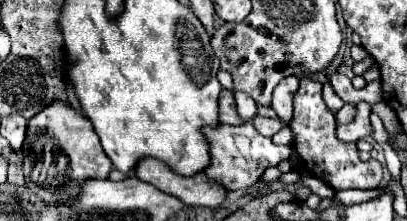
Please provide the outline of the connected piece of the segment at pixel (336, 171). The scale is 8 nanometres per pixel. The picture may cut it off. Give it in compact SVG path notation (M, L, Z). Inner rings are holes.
M300 76L300 88L294 94L294 116L290 120L290 130L294 134L292 148L300 156L304 168L310 176L326 182L334 190L374 190L382 180L382 164L366 164L358 158L356 144L342 142L336 136L336 118L334 112L324 106L322 84L310 76Z

